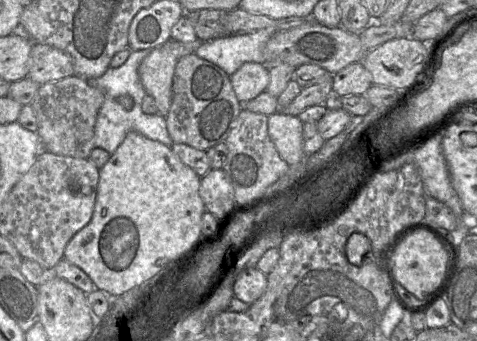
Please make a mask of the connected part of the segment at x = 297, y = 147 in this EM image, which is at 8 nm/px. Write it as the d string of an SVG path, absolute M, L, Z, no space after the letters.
M277 111L268 116L268 134L281 158L295 165L304 157L304 123L297 117Z

